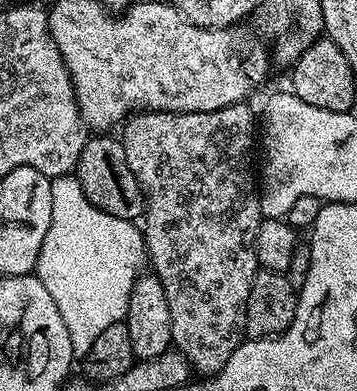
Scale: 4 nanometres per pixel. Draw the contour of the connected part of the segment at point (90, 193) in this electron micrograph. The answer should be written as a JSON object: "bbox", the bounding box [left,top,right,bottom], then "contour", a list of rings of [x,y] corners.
{"bbox":[75,134,145,221],"contour":[[[111,134],[98,136],[101,137],[90,137],[86,141],[75,169],[75,178],[80,181],[84,196],[97,209],[113,217],[138,221],[144,215],[145,197],[141,184],[127,163],[126,151],[118,137]]]}

